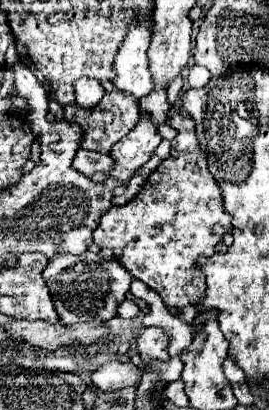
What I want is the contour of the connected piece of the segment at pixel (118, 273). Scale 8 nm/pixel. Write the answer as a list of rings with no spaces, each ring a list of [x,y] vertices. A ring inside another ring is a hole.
[[[58,254],[42,270],[42,278],[50,288],[50,296],[62,324],[108,322],[116,318],[118,306],[120,302],[124,302],[126,294],[130,292],[130,282],[132,282],[130,272],[122,264],[118,264],[116,260],[104,260],[100,256],[96,258],[96,254],[92,256]]]

